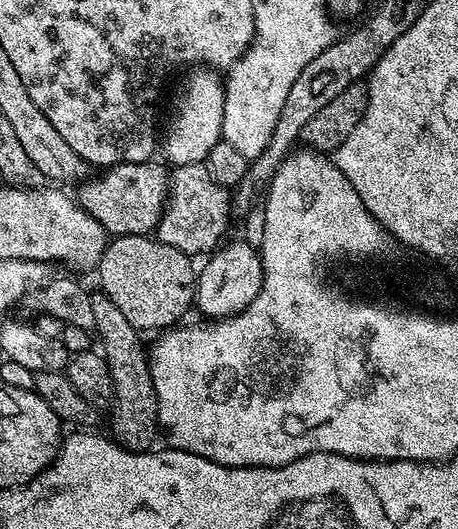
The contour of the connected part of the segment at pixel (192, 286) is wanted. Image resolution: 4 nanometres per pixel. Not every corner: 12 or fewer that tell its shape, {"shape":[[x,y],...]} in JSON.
{"shape":[[113,237],[95,273],[138,331],[176,326],[197,296],[190,254]]}

